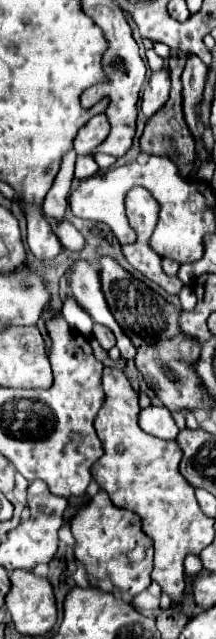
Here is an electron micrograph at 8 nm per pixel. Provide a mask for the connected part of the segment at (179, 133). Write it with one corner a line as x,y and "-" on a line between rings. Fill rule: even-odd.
171,51
171,61
167,65
169,65
169,71
171,71
171,81
173,81
169,101
163,105
163,109
159,109
159,113
155,113
153,117
149,117
139,143
141,143
141,151
143,153
169,157
177,165
179,175
181,177
189,177
189,173
197,165
197,155
195,155
195,139
193,139
193,135
191,135
191,131
189,131
189,127
185,123
183,109
181,109
181,103
183,103
183,99
181,99
181,89
183,89
183,85
181,85
181,73
183,73
183,67
185,67
185,53

